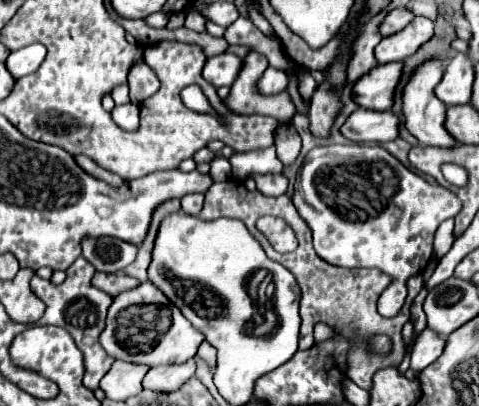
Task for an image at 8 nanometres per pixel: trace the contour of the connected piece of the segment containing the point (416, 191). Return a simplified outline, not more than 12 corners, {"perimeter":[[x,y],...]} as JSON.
{"perimeter":[[379,145],[315,147],[291,199],[317,257],[393,277],[395,317],[461,211]]}

